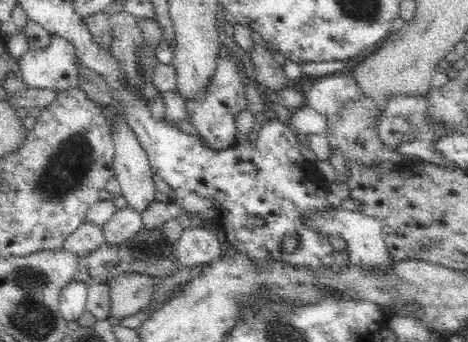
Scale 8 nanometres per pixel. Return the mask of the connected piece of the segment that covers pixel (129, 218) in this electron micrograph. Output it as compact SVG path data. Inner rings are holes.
M126 204L118 207L108 222L102 225L104 239L109 244L120 244L144 226L142 213Z

